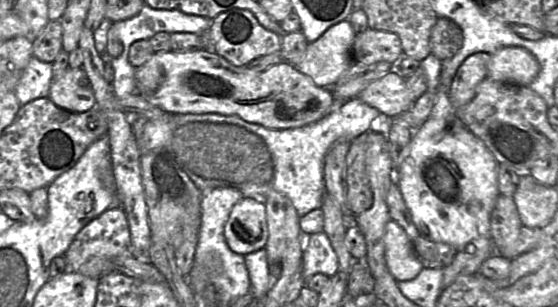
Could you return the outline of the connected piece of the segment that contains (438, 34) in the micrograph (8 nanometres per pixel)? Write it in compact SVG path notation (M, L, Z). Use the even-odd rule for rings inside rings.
M438 18L430 38L431 52L441 61L456 55L463 46L461 28L451 19Z

